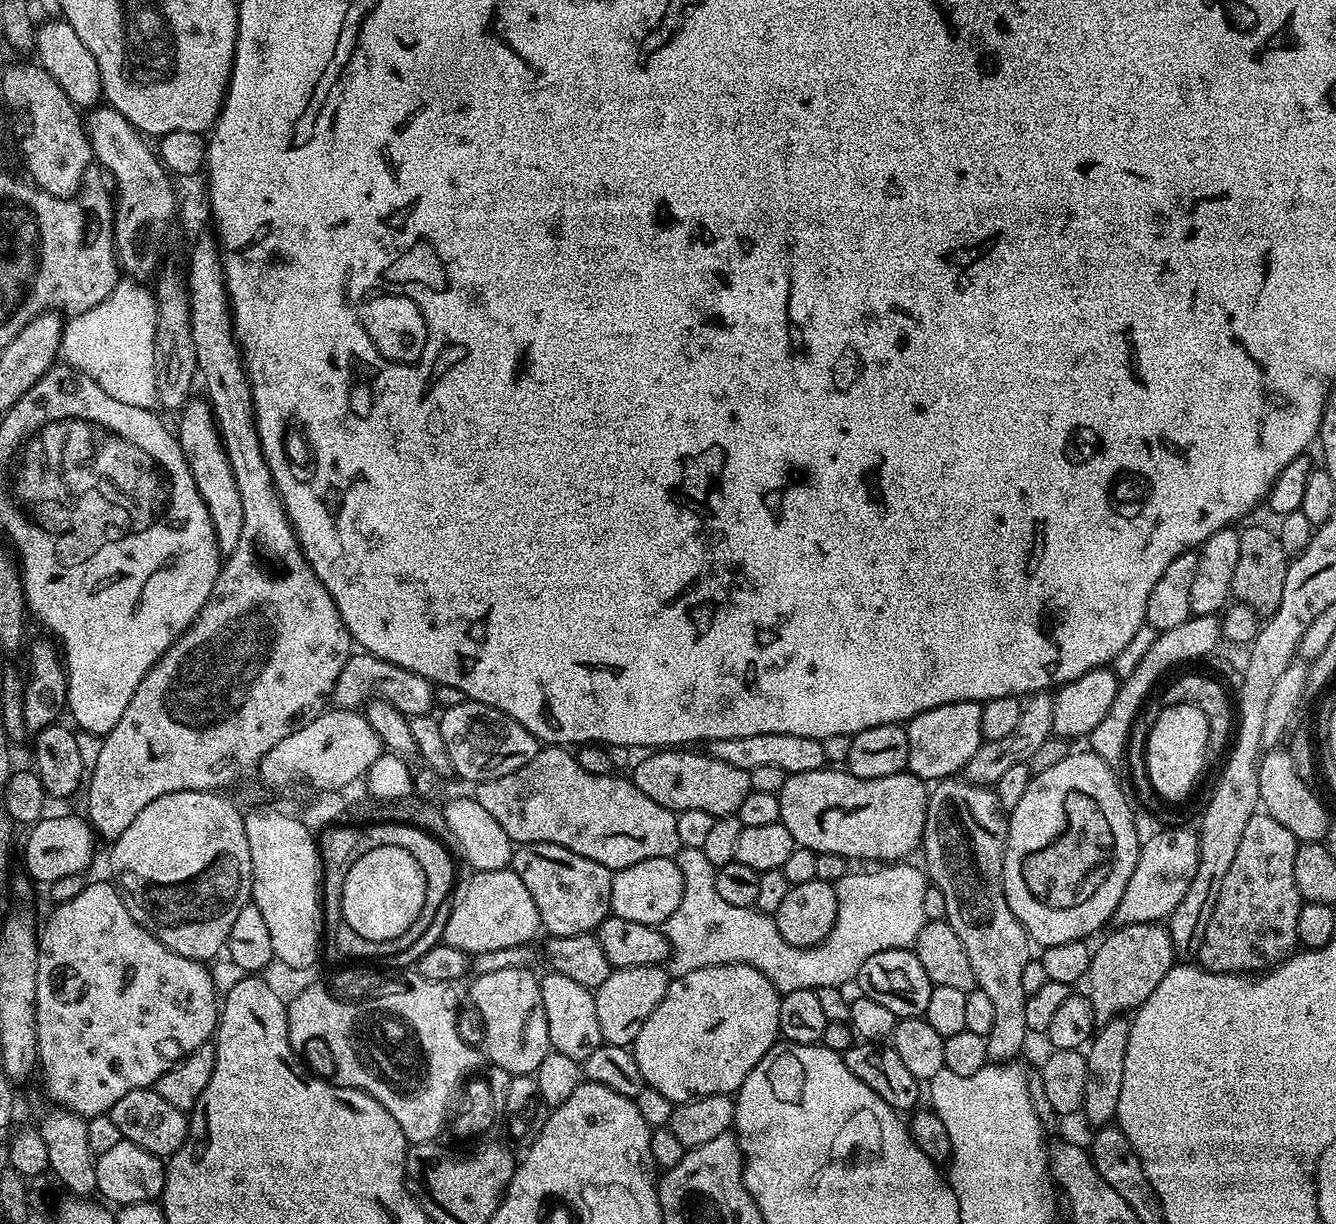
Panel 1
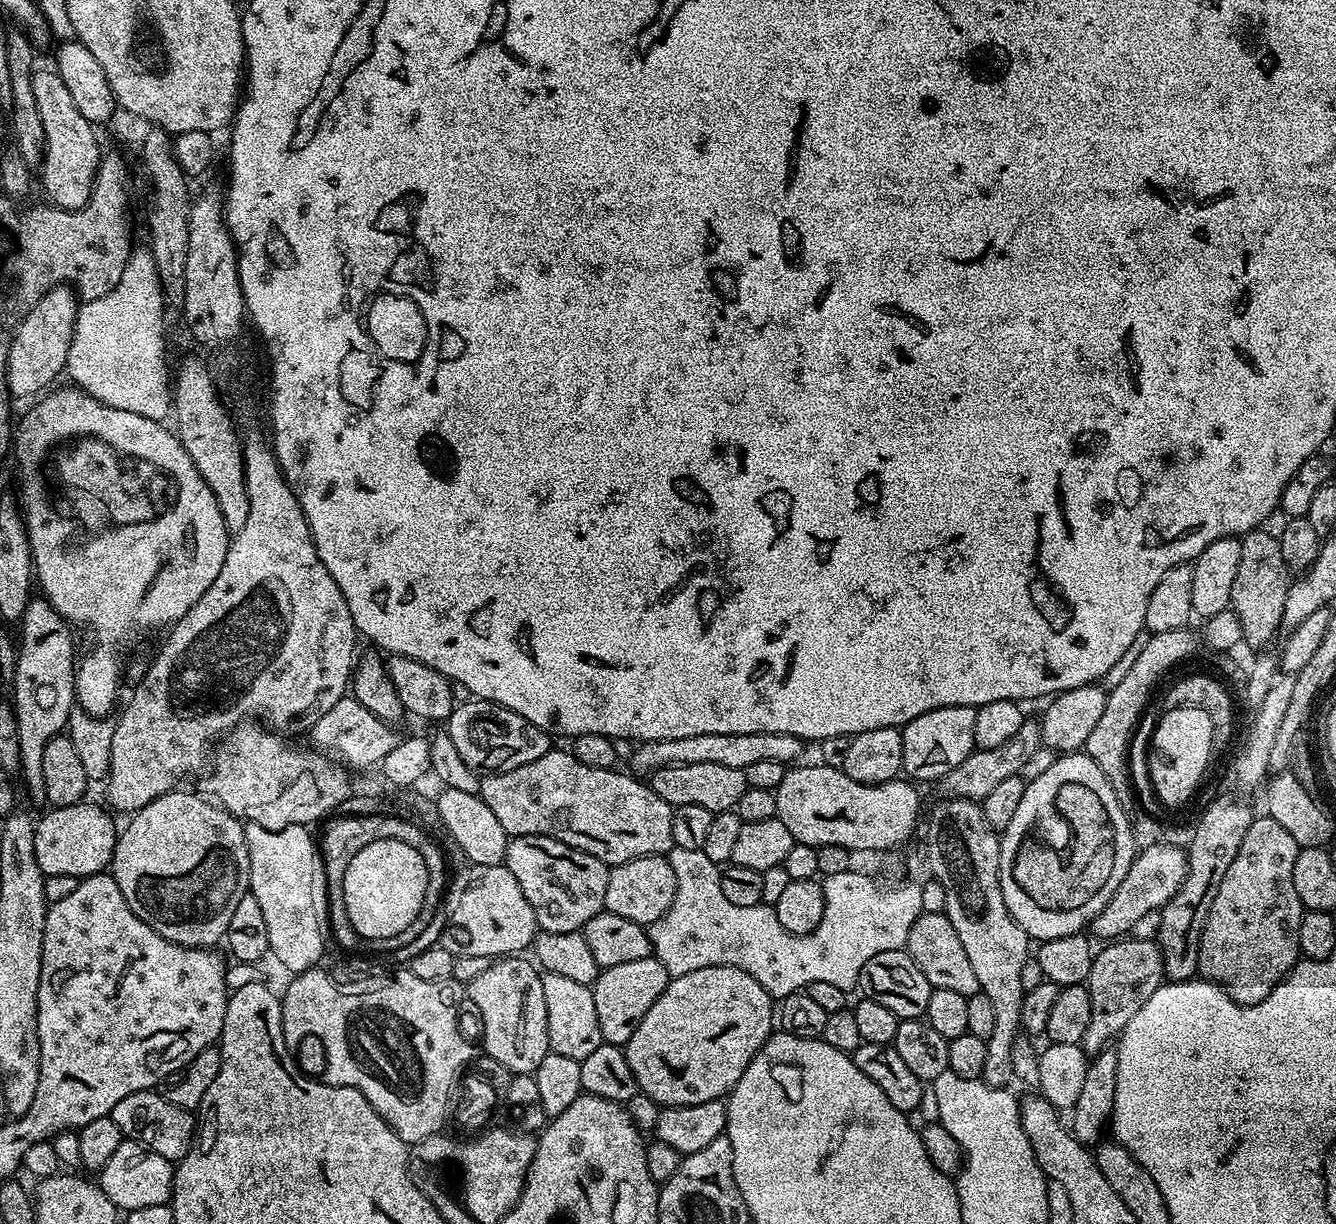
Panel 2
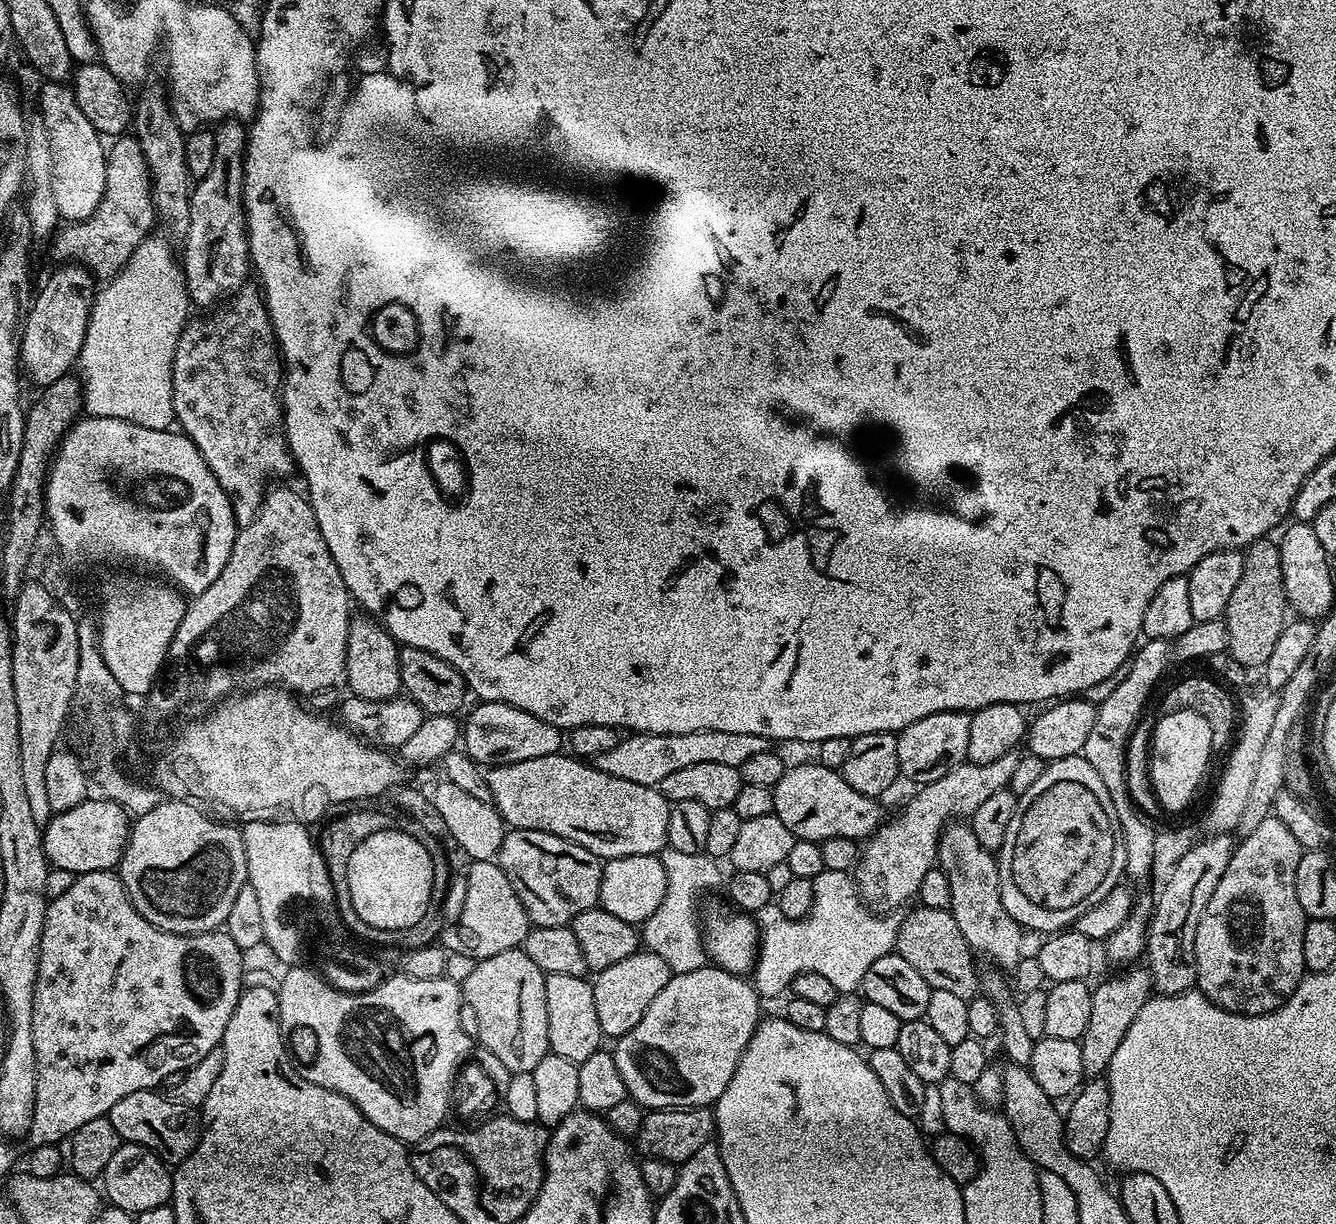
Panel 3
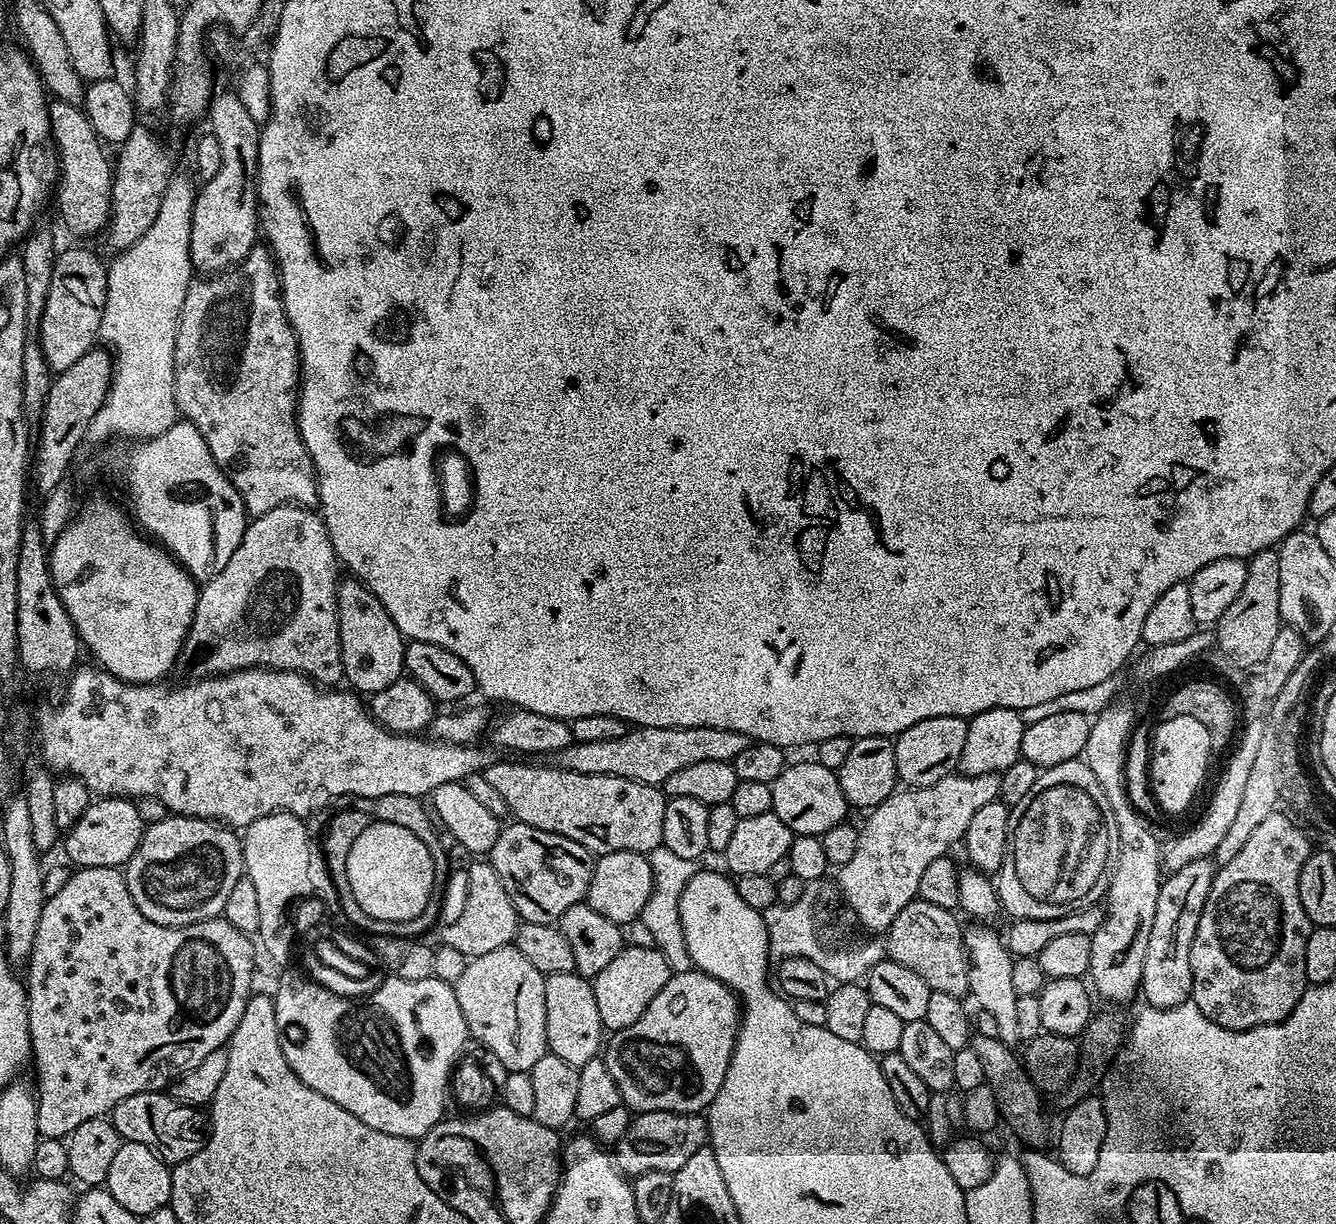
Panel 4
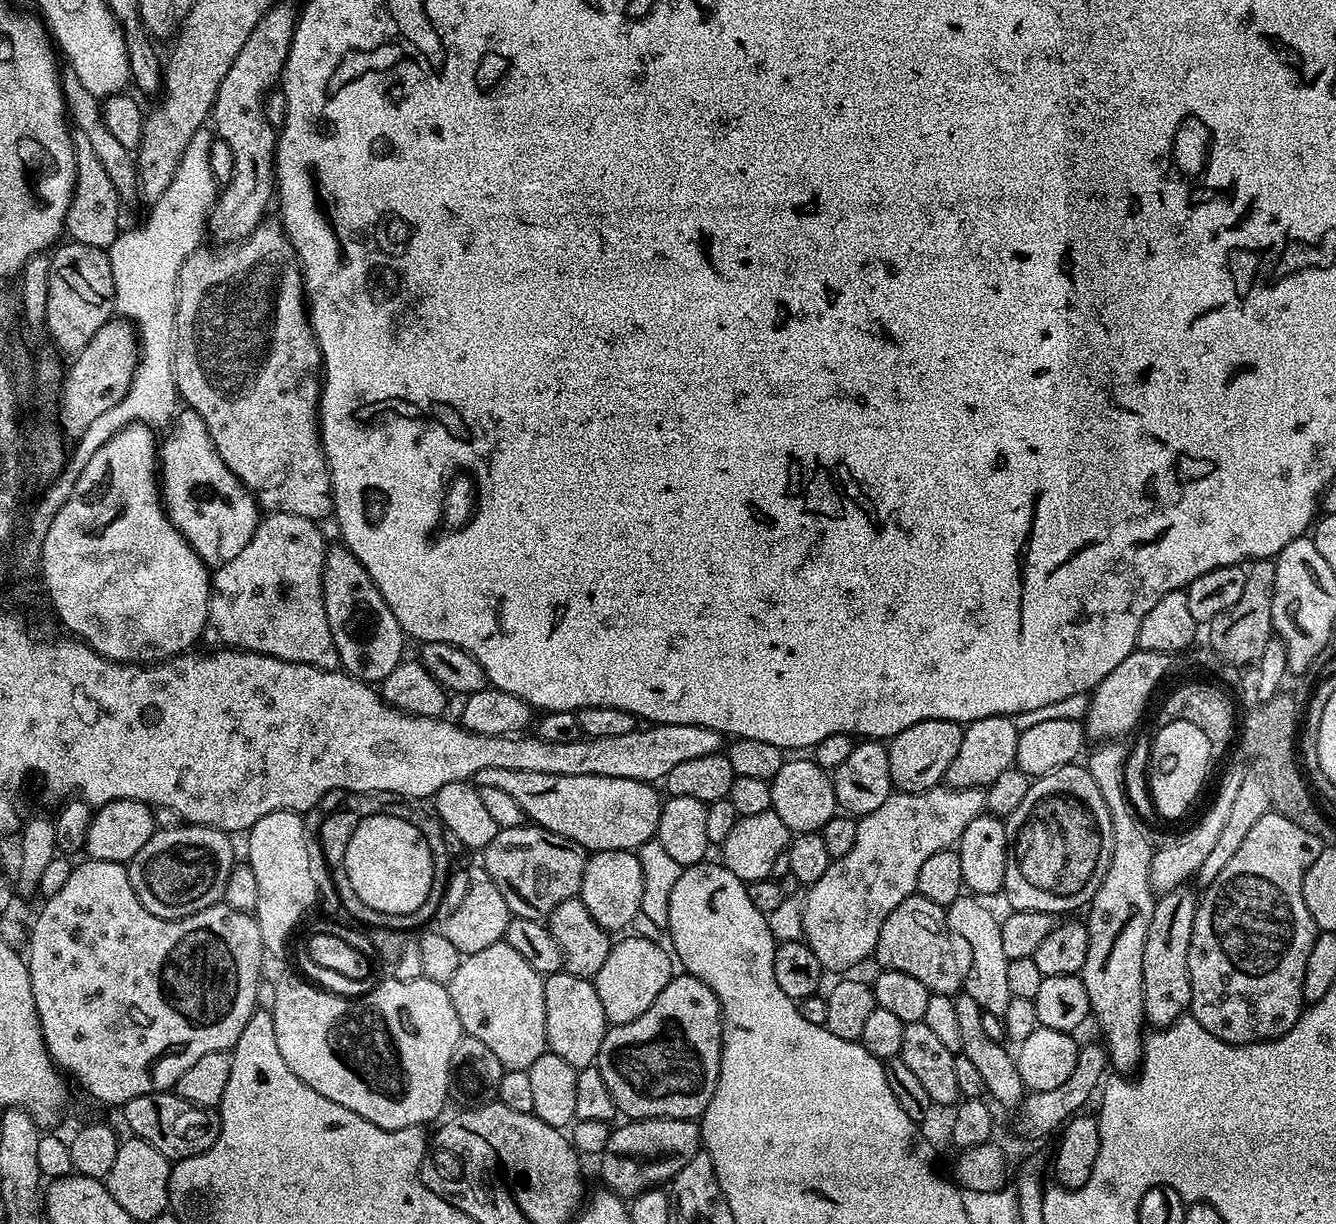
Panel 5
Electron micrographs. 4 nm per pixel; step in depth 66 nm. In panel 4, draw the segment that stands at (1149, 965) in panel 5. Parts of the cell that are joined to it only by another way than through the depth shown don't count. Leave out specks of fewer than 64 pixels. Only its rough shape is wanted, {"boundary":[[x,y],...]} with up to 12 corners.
{"boundary":[[1218,871],[1163,877],[1142,962],[1148,1008],[1192,998],[1190,946]]}

